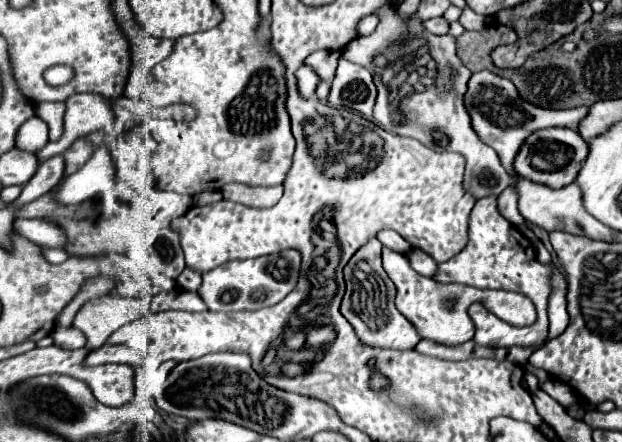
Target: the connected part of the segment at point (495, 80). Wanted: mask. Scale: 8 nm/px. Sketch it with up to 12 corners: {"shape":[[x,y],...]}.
{"shape":[[490,71],[470,77],[474,131],[514,179],[530,133],[576,129],[584,109],[544,109]]}

